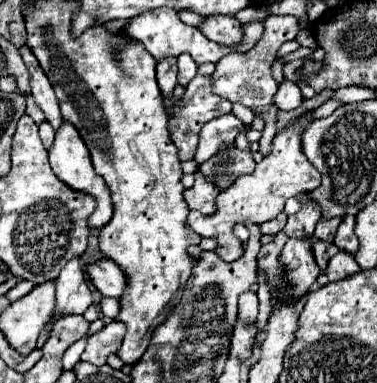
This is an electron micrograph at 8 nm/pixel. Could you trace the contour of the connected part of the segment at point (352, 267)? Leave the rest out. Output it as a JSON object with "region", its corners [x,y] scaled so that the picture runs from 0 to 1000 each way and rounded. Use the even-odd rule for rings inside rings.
{"region":[[[899,655],[899,661],[873,681],[873,692],[867,692],[867,713],[851,713],[851,723],[846,723],[841,739],[857,749],[857,744],[867,744],[867,739],[920,728],[920,723],[952,713],[952,708],[958,708],[958,702],[952,702],[942,671],[936,671],[931,661],[910,661],[910,655]]]}

